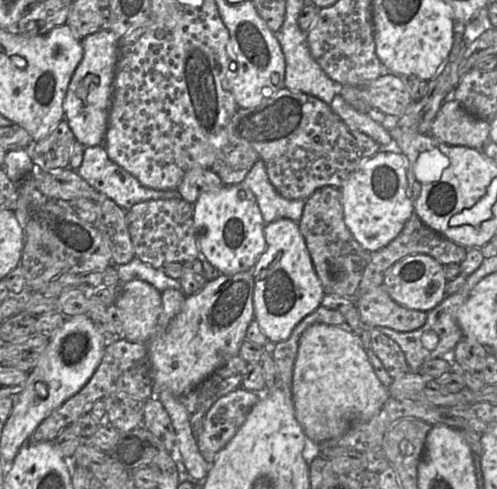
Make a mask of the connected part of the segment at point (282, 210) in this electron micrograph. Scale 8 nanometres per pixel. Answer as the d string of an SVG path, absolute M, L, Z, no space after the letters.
M262 160L254 163L243 182L254 194L265 224L279 219L299 222L306 200L282 197L271 184Z

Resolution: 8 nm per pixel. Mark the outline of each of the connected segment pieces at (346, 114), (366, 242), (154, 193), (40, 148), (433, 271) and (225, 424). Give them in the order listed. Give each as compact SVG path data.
M336 94L330 107L350 128L358 130L375 140L380 146L391 143L388 131L369 115L357 111L349 105L339 94Z
M380 150L349 175L340 187L344 222L367 252L375 252L395 239L414 213L407 180L407 161L401 152Z
M103 145L85 147L82 163L75 171L90 186L107 196L125 211L139 202L179 197L176 190L155 190L143 186L133 175L108 157Z
M65 119L40 141L31 142L25 149L32 162L42 172L69 167L70 152L76 142L75 136Z
M413 254L399 260L388 270L382 287L397 304L407 309L428 312L445 298L447 282L441 263L426 254Z
M240 386L219 398L206 412L202 432L196 438L196 441L202 457L208 464L214 462L217 453L234 437L245 422L252 407L263 394L266 394L266 391L263 391L262 393L254 393Z

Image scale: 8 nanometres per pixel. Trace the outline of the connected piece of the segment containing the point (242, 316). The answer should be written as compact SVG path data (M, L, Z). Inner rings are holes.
M248 270L234 275L219 275L196 294L186 296L181 310L166 330L146 344L153 371L153 396L169 391L179 397L200 384L230 358L238 356L240 346L246 339L247 328L254 319L253 292L253 272Z

